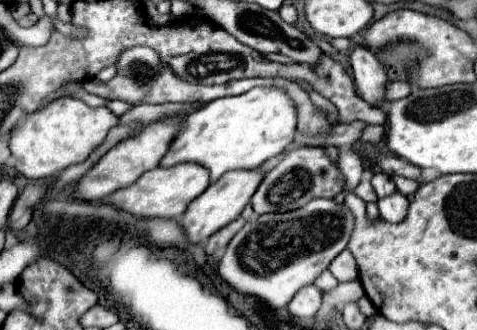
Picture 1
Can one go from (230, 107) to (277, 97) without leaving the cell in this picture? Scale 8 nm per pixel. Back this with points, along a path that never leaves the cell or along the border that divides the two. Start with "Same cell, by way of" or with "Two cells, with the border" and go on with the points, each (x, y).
Same cell, by way of (240, 107)

